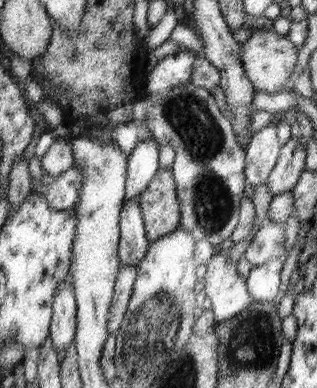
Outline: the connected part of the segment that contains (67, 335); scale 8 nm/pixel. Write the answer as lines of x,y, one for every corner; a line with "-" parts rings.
70,280
60,284
55,296
54,319
51,325
51,338
54,351
64,356
73,344
77,328
77,305
74,288

